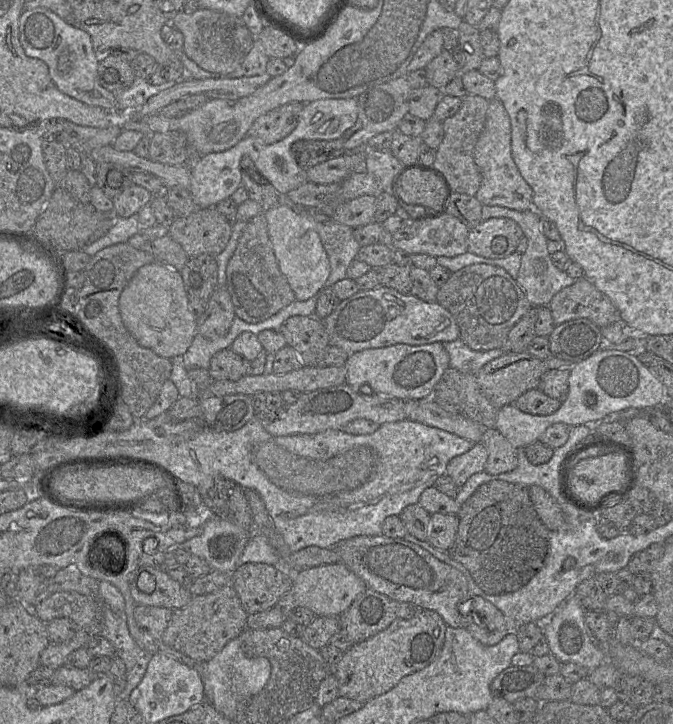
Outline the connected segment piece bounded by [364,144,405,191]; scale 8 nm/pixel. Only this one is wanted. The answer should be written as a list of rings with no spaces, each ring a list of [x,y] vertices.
[[[364,147],[365,169],[380,184],[380,191],[390,191],[396,177],[405,167],[390,151],[377,151]]]

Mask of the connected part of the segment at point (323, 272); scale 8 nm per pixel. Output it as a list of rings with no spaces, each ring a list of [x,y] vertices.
[[[285,204],[265,209],[268,234],[281,272],[286,277],[298,301],[313,297],[327,286],[330,263],[318,233],[297,210]]]

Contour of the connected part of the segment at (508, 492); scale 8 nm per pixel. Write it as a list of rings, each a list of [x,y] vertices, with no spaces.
[[[503,480],[488,481],[458,507],[458,530],[447,554],[461,563],[470,572],[475,584],[487,594],[504,595],[523,588],[539,573],[550,552],[550,531],[534,509],[528,488]]]

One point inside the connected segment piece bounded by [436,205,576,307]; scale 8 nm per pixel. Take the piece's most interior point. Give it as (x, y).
(534, 271)

